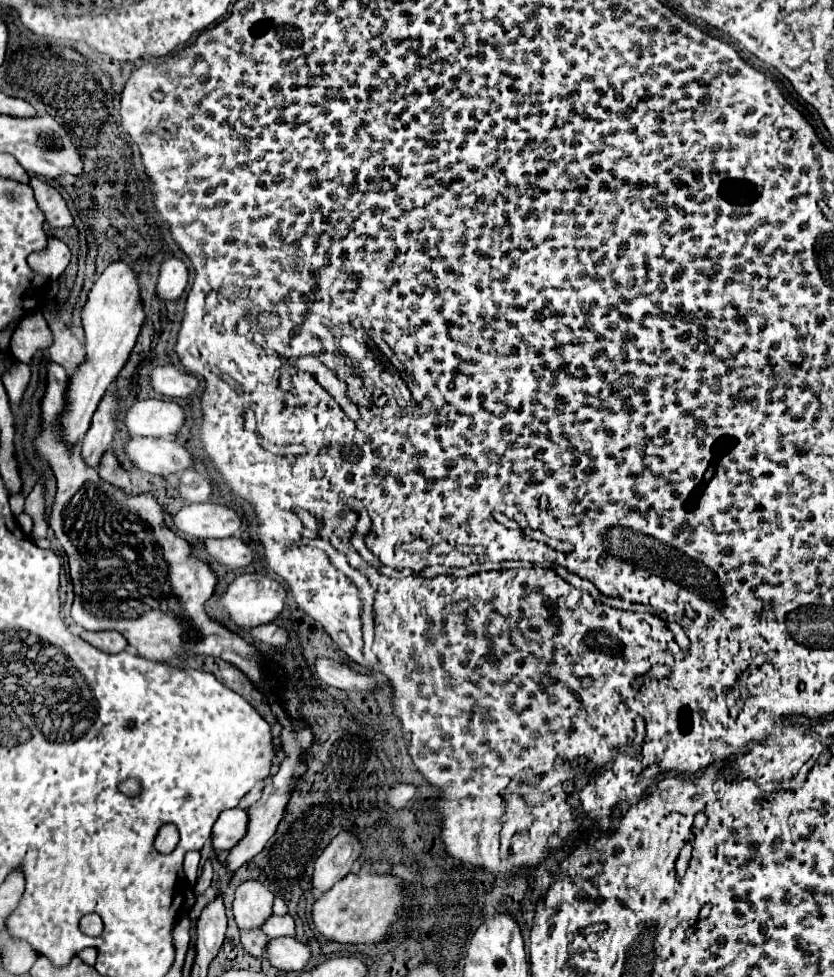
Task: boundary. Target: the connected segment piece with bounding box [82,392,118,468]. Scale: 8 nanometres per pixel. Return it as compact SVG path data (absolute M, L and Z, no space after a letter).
M106 392L92 418L92 426L82 440L82 458L90 468L100 466L100 458L104 456L104 450L112 442L112 434L116 430L114 424L116 410L118 410L118 398L112 392Z

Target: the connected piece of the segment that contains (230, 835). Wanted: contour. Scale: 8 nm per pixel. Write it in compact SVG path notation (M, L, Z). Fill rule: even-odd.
M240 808L224 810L212 826L212 846L218 850L230 850L246 834L248 816Z

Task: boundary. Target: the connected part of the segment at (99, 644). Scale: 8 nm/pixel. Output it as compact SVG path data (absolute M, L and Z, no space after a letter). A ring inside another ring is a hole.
M82 632L80 634L82 640L86 640L88 644L92 644L98 650L104 650L108 654L116 654L122 652L126 646L126 640L120 636L119 632Z

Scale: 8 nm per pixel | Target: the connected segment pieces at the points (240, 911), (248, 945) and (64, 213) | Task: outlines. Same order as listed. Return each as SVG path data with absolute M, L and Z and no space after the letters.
M246 880L236 888L234 918L238 928L260 928L272 914L274 894L260 880Z
M240 930L240 942L252 956L262 958L268 938L262 934L262 930Z
M30 178L30 186L34 190L34 198L38 202L38 208L44 212L46 222L52 228L62 228L62 226L74 226L72 214L66 208L66 202L62 200L60 192L56 188L52 188L50 184L38 180L38 178Z

